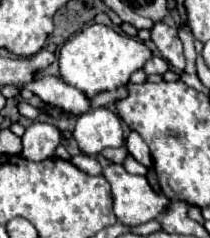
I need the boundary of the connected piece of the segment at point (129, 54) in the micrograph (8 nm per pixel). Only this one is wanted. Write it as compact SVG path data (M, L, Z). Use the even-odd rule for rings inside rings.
M89 25L81 33L77 33L73 39L69 39L61 49L59 49L59 69L61 69L61 79L67 85L77 87L79 91L85 93L85 97L93 99L99 93L105 91L115 91L121 85L129 83L129 77L139 71L145 61L151 59L151 51L145 43L139 39L121 35L113 31L111 27L105 25Z

